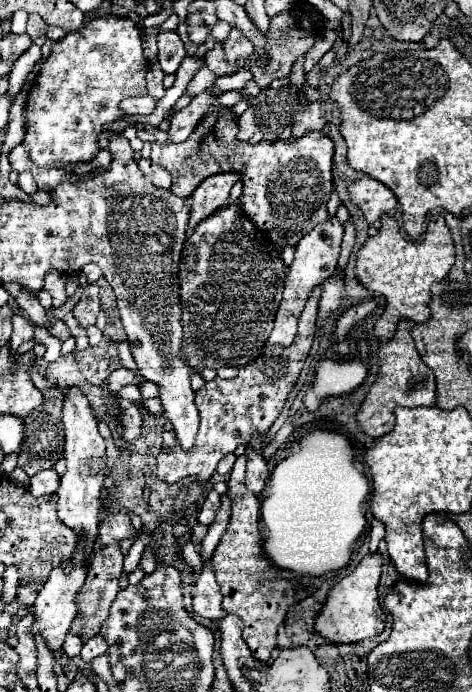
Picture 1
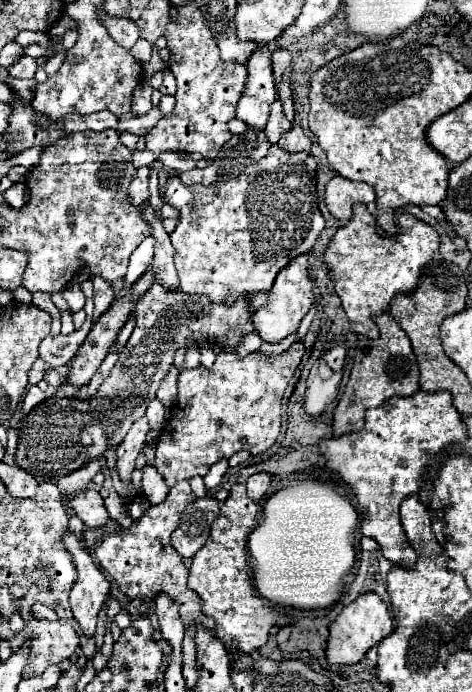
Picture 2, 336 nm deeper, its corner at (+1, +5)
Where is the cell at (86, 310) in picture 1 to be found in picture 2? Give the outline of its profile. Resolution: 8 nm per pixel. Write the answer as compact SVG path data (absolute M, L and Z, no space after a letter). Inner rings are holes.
M98 275L92 277L92 283L94 283L94 297L92 299L94 299L94 305L96 305L94 321L98 321L100 315L104 315L112 307L112 303L116 301L116 293L114 293L112 285Z

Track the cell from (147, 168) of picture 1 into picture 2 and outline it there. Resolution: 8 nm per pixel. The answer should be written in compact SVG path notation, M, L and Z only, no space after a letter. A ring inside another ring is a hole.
M148 167L138 169L134 181L128 187L128 199L130 199L130 203L138 205L138 203L142 203L146 199L146 195L148 195L148 175L150 175Z

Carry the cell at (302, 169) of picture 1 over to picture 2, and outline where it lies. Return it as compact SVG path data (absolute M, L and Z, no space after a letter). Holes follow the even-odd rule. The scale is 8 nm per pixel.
M272 145L266 153L266 157L262 157L260 161L252 163L242 175L234 177L234 179L228 179L228 181L218 181L214 185L182 185L182 181L178 177L168 177L166 181L166 203L176 207L180 211L180 223L178 223L178 237L174 237L174 249L176 249L176 255L174 255L174 261L176 261L176 269L178 269L178 277L180 277L180 289L188 295L208 295L208 299L212 303L224 303L224 305L234 305L234 301L238 297L250 297L250 295L258 295L258 293L266 293L272 289L274 285L274 279L278 275L278 271L282 267L286 267L286 263L290 263L294 257L298 255L304 255L312 249L312 245L316 243L320 231L324 229L324 217L320 215L318 211L318 195L316 195L316 189L314 189L314 183L316 183L316 159L308 153L308 151L302 151L302 153L286 153L282 151L278 145Z

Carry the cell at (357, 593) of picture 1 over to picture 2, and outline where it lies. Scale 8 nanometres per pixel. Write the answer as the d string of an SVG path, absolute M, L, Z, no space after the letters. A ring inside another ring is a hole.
M364 593L354 603L344 607L344 611L330 625L326 659L330 665L354 665L392 631L394 631L394 623L386 603L376 593Z

